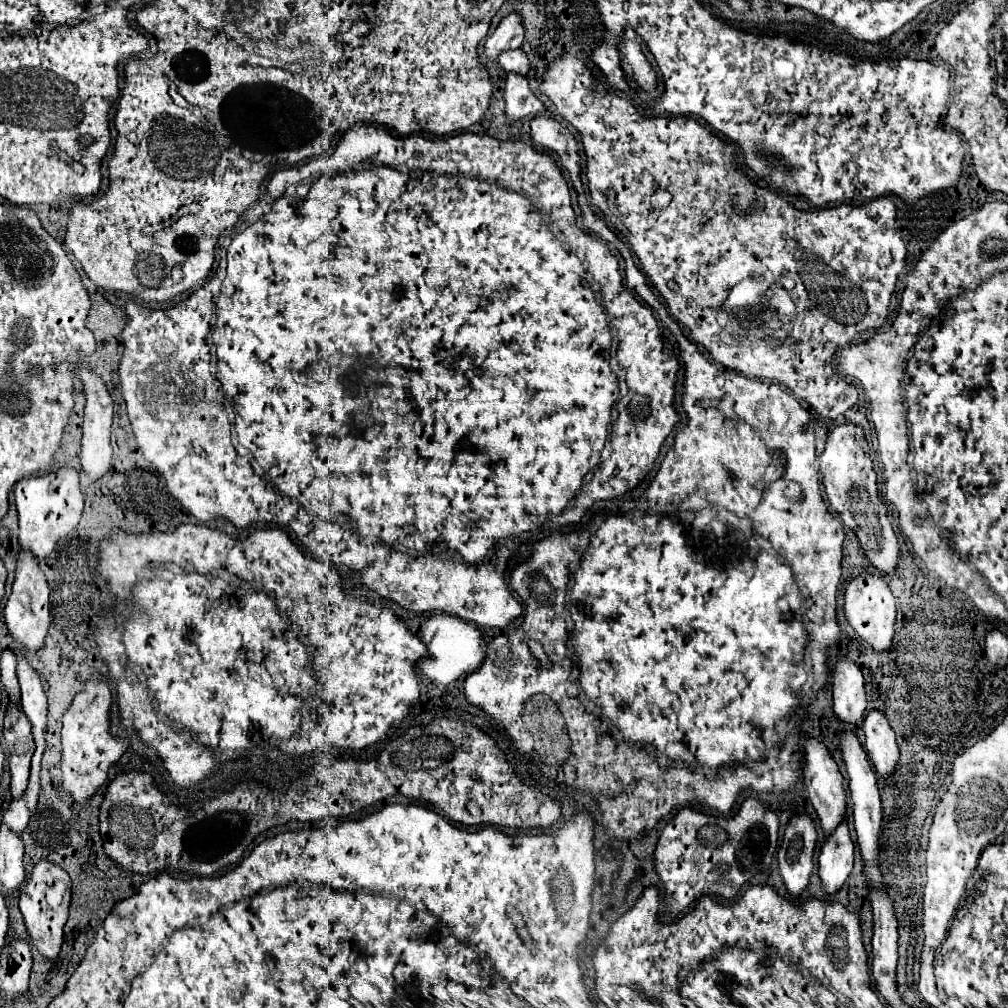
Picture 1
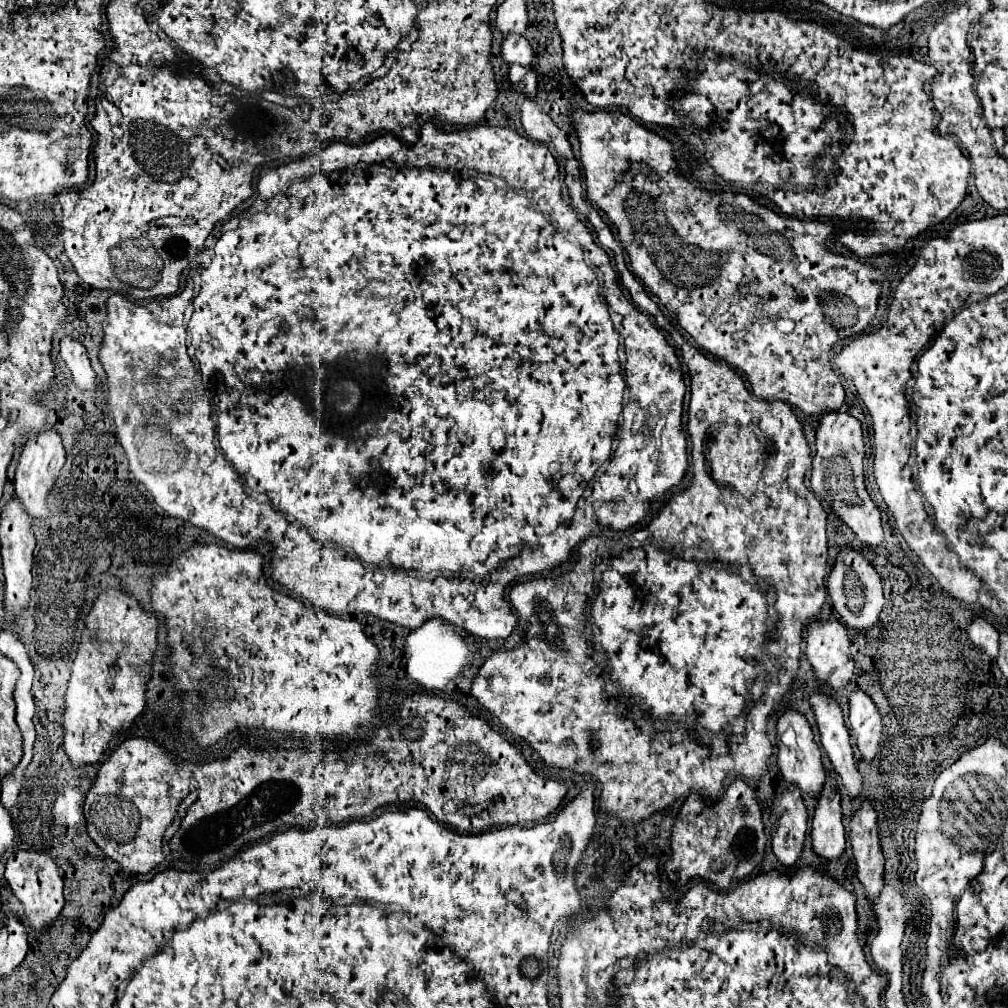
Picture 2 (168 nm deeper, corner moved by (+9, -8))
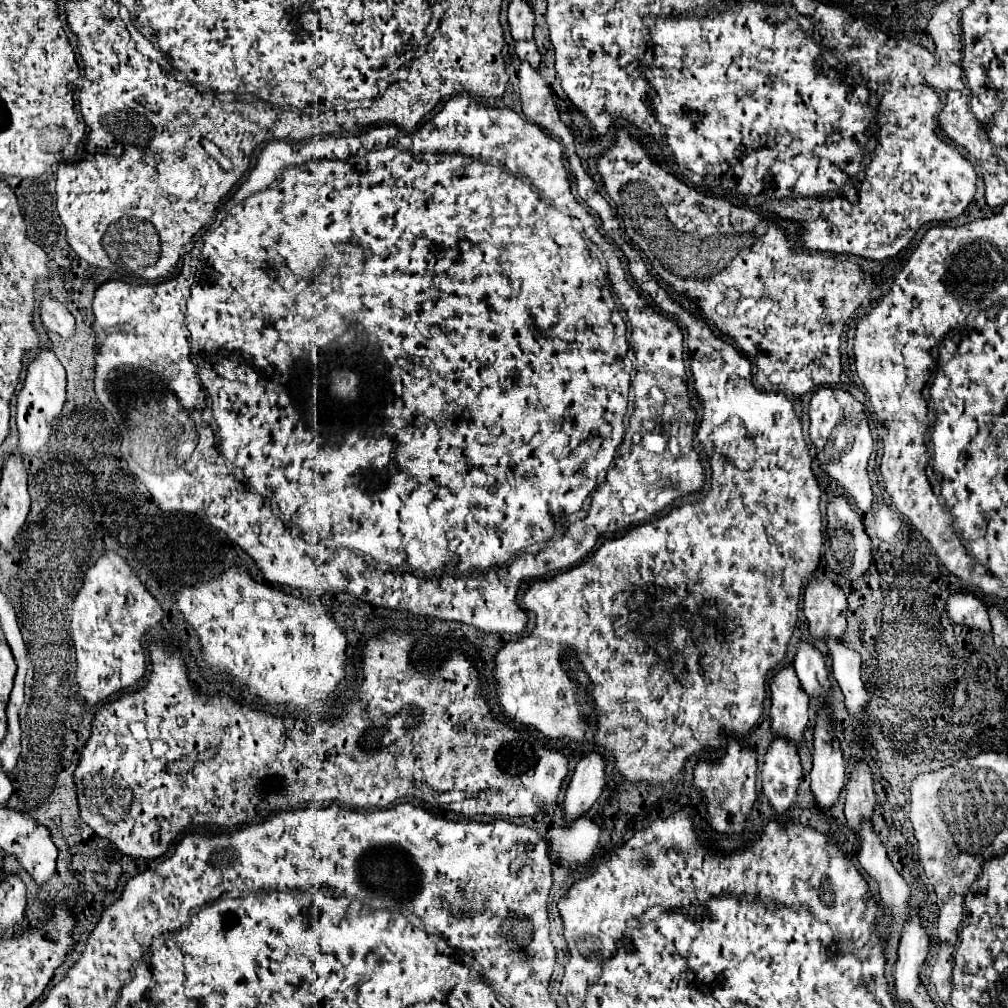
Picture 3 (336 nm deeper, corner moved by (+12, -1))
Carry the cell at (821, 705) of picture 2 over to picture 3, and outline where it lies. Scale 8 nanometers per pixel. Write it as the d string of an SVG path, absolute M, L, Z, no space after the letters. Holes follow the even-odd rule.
M799 641L793 665L803 689L809 695L817 695L821 701L825 701L829 697L831 685L829 685L829 673L825 669L825 659L819 653L819 649Z

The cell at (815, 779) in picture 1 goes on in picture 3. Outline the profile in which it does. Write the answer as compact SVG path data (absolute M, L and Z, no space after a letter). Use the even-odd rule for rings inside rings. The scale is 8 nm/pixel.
M793 665L781 667L769 681L771 687L771 729L791 741L803 739L803 729L807 725L807 705L809 697L801 687L801 681Z

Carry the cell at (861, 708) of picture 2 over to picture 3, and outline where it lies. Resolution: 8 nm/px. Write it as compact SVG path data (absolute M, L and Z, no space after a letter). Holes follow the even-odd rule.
M827 637L825 643L833 659L833 677L839 681L849 713L855 717L863 717L863 705L867 705L869 697L859 675L861 655L851 649L843 639Z

